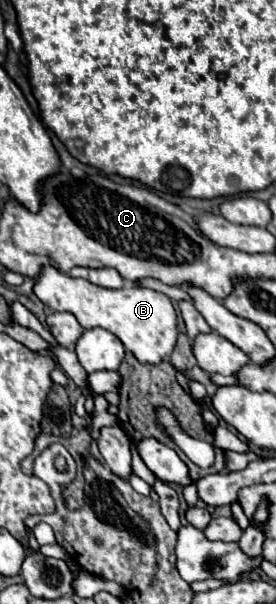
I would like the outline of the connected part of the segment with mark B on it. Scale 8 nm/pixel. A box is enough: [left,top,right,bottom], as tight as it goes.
[33,266,177,364]

